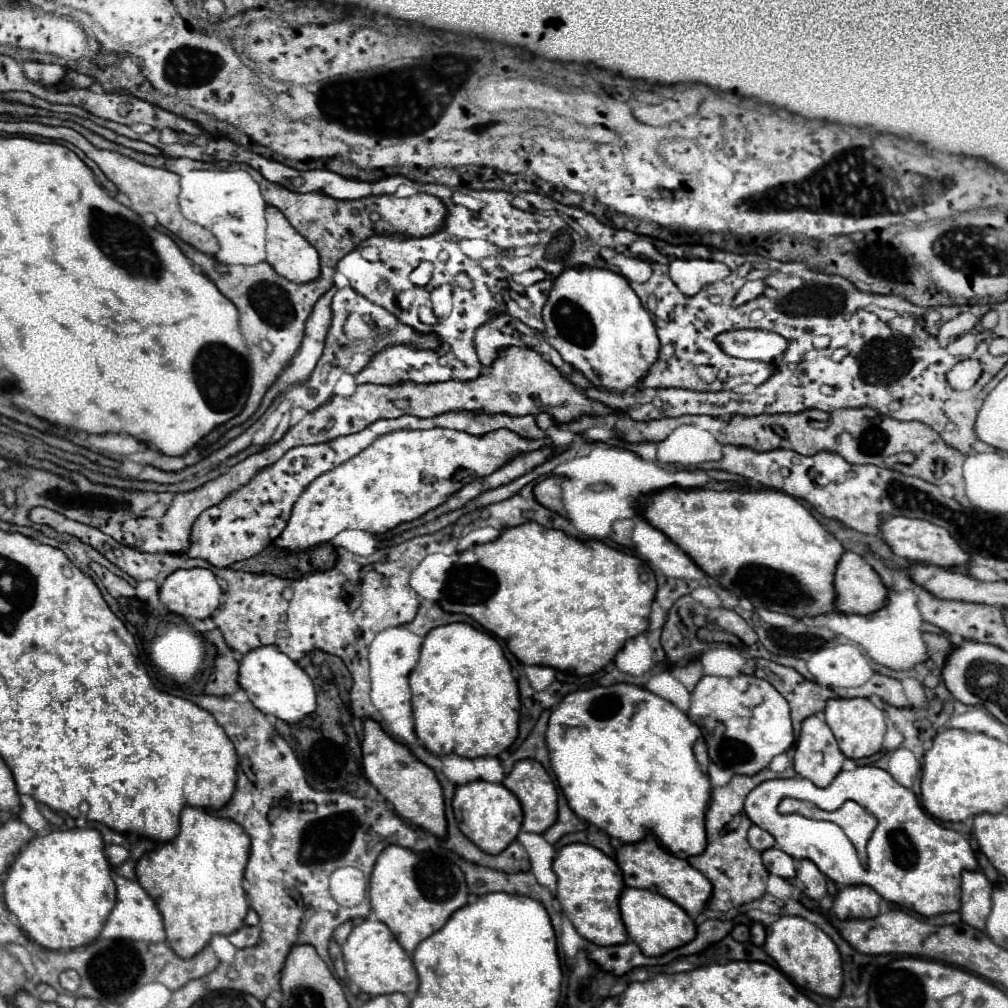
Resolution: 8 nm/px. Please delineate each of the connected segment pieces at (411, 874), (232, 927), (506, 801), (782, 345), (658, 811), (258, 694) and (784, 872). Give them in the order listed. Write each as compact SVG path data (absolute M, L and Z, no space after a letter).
M388 845L376 859L370 875L370 903L374 915L388 925L398 943L412 953L416 945L442 929L448 917L468 903L468 887L462 869L434 853L414 853L400 845Z
M184 807L180 815L180 833L152 851L144 853L136 865L136 875L140 885L148 891L148 895L156 901L160 913L164 915L164 929L166 929L166 943L180 955L192 957L202 951L214 933L230 935L244 925L244 917L248 911L246 893L242 889L244 869L250 855L250 837L232 819L216 817L198 807Z
M472 781L466 785L458 785L452 807L460 831L490 855L506 849L506 845L510 845L520 833L520 825L522 825L520 801L502 783Z
M758 329L728 331L718 335L716 341L732 357L756 359L764 363L778 361L788 347L788 341L782 335L770 333L770 331L758 331Z
M628 683L570 693L550 715L546 745L558 786L580 819L594 823L622 843L634 843L652 833L674 855L686 853L690 857L706 849L705 813L712 791L706 742L698 725L670 701Z
M274 645L258 647L246 653L240 661L238 681L240 687L248 691L248 697L254 703L254 707L258 707L262 713L276 715L286 723L298 723L316 709L316 691L312 679L296 661L292 661Z
M776 847L762 851L762 861L764 861L764 867L778 877L792 879L796 875L796 861L788 853L784 853Z

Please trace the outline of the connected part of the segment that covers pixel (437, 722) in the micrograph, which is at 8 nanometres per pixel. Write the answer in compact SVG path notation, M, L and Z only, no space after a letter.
M468 623L440 625L424 637L420 661L410 673L410 689L416 735L434 755L442 757L448 753L458 753L462 757L496 757L508 749L518 735L520 693L512 675L512 667L504 657L504 649L490 633L480 631Z

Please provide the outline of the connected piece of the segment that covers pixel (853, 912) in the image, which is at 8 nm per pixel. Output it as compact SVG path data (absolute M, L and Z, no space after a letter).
M868 885L840 887L832 911L838 919L868 919L880 913L880 895Z

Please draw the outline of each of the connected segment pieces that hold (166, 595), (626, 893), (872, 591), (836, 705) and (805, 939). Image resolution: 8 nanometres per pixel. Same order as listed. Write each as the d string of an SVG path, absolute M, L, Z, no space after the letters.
M178 569L160 587L160 601L186 619L206 619L220 605L222 589L210 569Z
M626 887L620 895L620 913L630 941L634 941L648 957L664 955L666 951L686 945L696 937L696 923L688 917L688 913L682 907L678 907L674 901L654 891Z
M844 551L836 565L834 591L838 611L860 615L878 611L888 595L878 573L852 551Z
M854 697L854 699L830 699L824 709L826 723L830 725L840 751L850 759L862 759L878 753L882 749L882 739L886 733L884 711L878 709L870 699Z
M782 915L768 927L764 949L798 987L828 997L841 994L843 981L840 953L834 941L818 925L806 921L804 917Z

